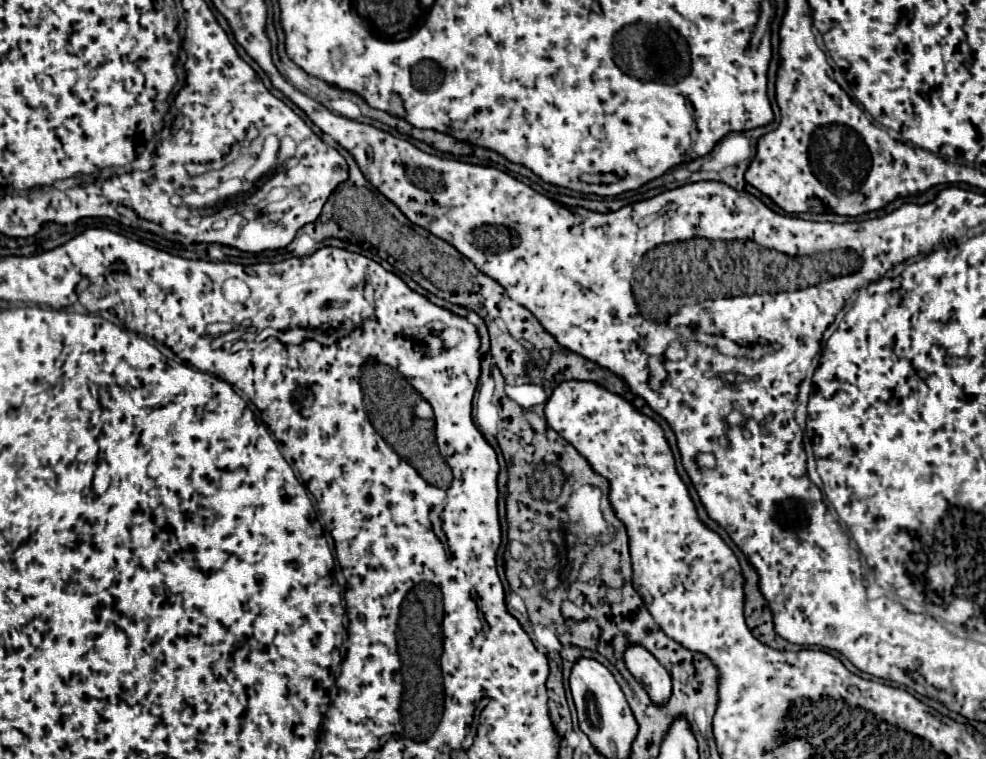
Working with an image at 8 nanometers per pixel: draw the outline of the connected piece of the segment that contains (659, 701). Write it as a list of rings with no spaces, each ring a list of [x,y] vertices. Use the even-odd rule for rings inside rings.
[[[634,644],[624,652],[624,662],[656,706],[664,706],[672,696],[672,680],[666,668],[642,646]]]

